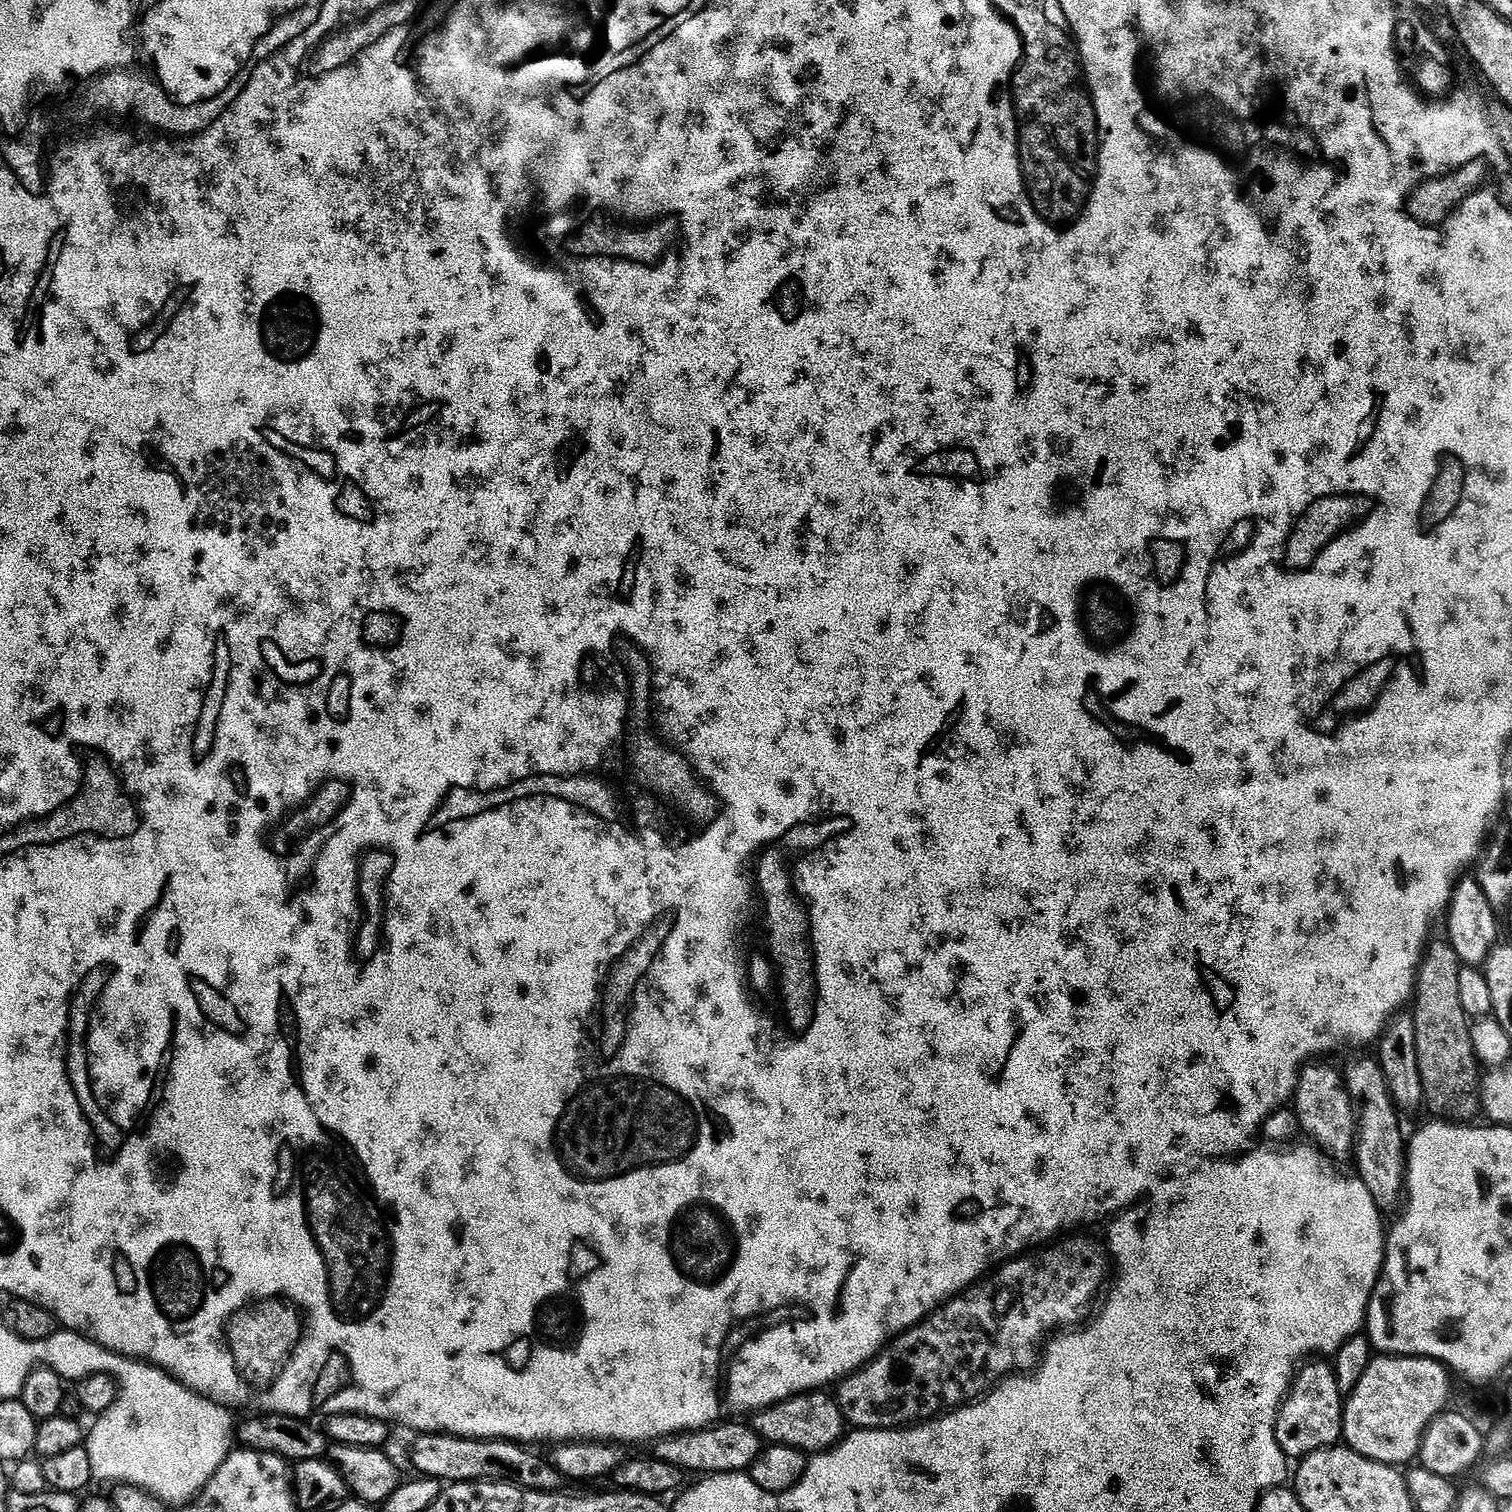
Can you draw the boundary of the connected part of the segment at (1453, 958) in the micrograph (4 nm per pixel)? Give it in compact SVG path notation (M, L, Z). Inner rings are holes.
M1433 941L1425 951L1425 956L1417 971L1416 990L1414 993L1414 1010L1412 1020L1415 1030L1415 1049L1417 1051L1418 1072L1422 1079L1425 1109L1429 1109L1433 1117L1454 1122L1472 1122L1481 1113L1480 1064L1476 1058L1471 1042L1470 1020L1462 1010L1459 997L1458 974L1462 965L1457 952L1447 941Z

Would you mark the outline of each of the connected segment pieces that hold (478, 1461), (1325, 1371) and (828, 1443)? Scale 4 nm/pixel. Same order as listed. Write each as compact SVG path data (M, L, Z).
M426 1432L415 1437L412 1444L412 1464L420 1476L429 1476L445 1485L474 1482L475 1480L501 1480L517 1484L526 1490L560 1492L566 1481L551 1461L521 1446L514 1440L472 1440L469 1436L446 1436L442 1432Z
M1328 1362L1316 1363L1320 1364L1305 1363L1297 1371L1276 1416L1276 1437L1285 1457L1296 1455L1296 1458L1300 1458L1305 1455L1306 1448L1296 1444L1296 1440L1324 1439L1320 1441L1336 1442L1342 1436L1344 1400L1340 1387L1336 1385L1333 1365Z
M824 1390L804 1392L801 1396L791 1396L769 1408L761 1408L751 1417L750 1426L760 1435L761 1441L769 1445L785 1444L805 1454L827 1452L846 1435L846 1421L842 1410Z

